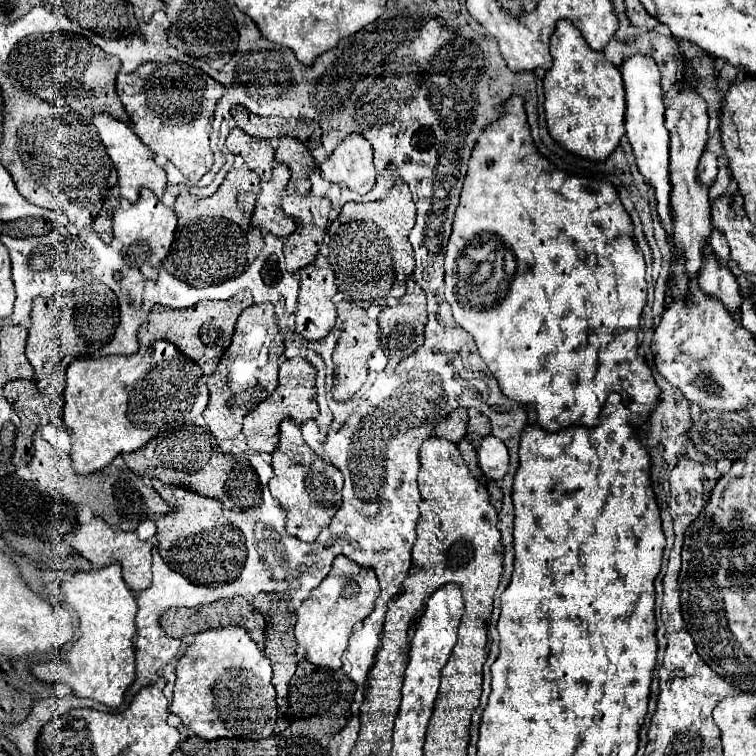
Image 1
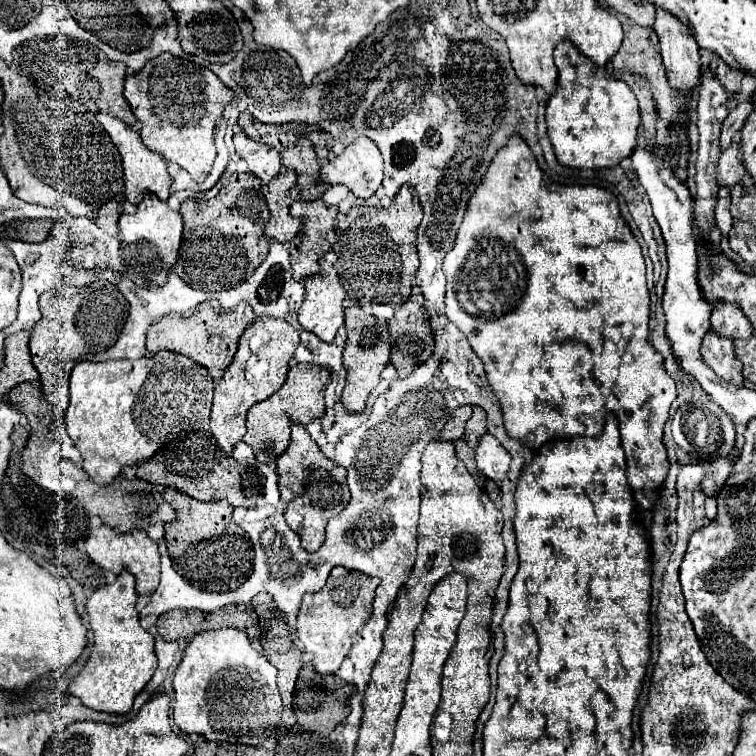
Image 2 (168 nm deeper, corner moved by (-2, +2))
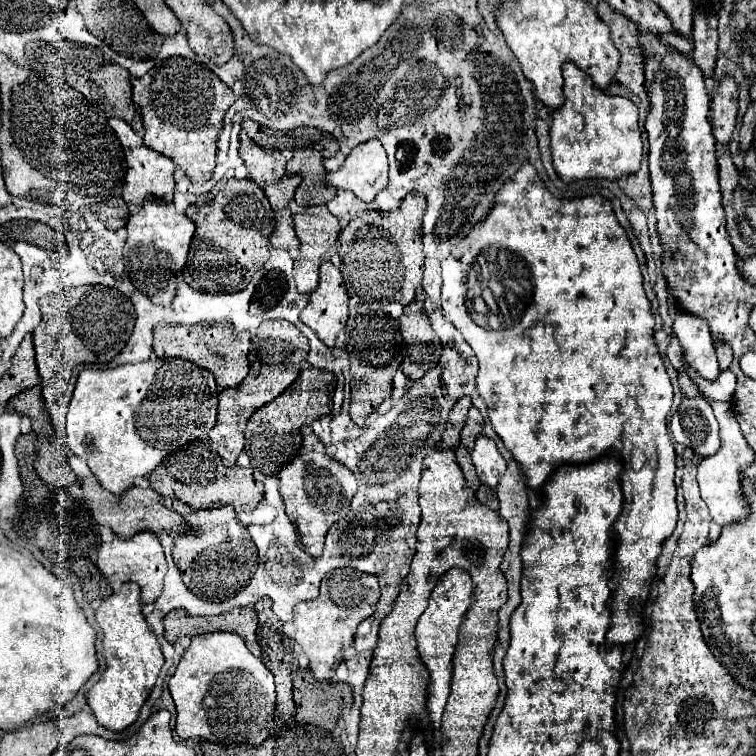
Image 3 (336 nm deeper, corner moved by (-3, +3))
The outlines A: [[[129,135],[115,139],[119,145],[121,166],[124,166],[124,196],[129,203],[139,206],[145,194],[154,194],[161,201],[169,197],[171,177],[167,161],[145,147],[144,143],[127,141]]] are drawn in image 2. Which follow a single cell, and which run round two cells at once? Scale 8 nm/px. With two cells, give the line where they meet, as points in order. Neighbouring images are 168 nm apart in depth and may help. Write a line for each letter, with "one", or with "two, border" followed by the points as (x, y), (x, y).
A: one

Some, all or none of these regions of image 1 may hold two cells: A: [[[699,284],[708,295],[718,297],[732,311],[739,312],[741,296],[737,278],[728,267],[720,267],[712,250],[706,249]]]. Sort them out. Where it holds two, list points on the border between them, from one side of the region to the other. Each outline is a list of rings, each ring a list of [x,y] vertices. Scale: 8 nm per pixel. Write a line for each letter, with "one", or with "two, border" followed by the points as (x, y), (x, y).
A: one

